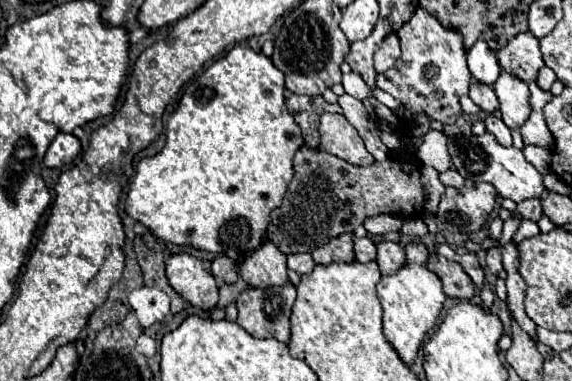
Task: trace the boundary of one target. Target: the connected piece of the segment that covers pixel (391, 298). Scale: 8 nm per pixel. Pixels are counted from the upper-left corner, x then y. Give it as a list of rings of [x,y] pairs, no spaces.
[[[417,241],[407,243],[405,245],[405,267],[401,267],[393,275],[381,277],[381,283],[377,285],[377,293],[383,305],[383,333],[407,365],[415,361],[425,335],[435,325],[443,309],[443,301],[447,299],[447,295],[443,293],[441,279],[437,277],[435,271],[427,267],[431,255],[433,255],[433,249],[427,247],[425,243],[417,243]]]

